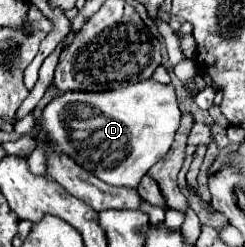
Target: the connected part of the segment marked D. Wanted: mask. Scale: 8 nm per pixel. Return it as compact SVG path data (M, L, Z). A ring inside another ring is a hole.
M153 79L147 81L137 81L131 85L125 85L121 89L111 89L111 91L67 91L67 95L59 95L51 99L39 117L39 131L47 135L51 141L57 143L57 147L73 157L85 171L91 171L95 177L103 179L109 185L119 185L119 187L137 187L141 177L153 167L161 157L167 155L173 135L179 127L181 121L181 111L175 99L175 89L173 85L163 85Z

